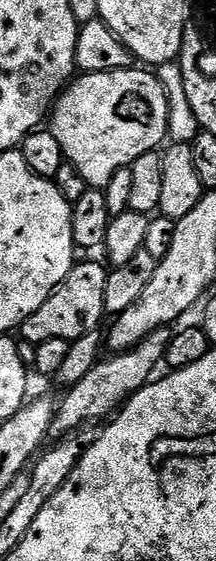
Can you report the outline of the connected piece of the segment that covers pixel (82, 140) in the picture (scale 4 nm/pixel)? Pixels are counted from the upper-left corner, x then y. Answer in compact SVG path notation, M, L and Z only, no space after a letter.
M146 68L82 74L75 77L58 95L48 118L48 129L52 136L56 136L60 148L64 148L66 161L72 163L76 172L80 172L80 176L84 176L87 187L90 188L104 188L116 172L127 169L133 162L140 160L140 156L155 153L167 141L167 128L166 93L157 73Z

